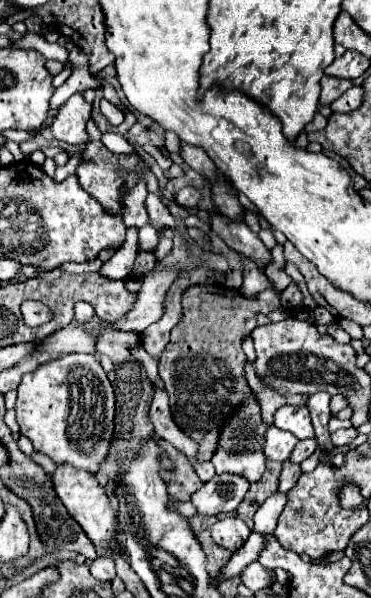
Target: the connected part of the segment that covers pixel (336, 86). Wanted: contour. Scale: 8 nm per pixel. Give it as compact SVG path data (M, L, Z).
M324 77L322 79L322 93L320 93L320 105L330 105L334 99L338 99L346 89L352 87L352 81L338 79L338 77Z

